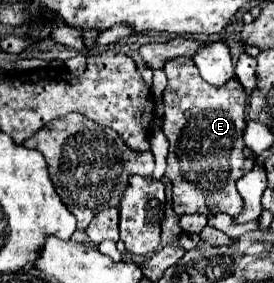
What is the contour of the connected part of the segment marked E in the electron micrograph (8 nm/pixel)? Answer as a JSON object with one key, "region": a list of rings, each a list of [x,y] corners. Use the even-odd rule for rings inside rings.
{"region":[[[173,58],[165,62],[167,88],[163,92],[163,134],[169,138],[169,156],[165,176],[173,184],[173,210],[185,214],[225,212],[239,216],[245,208],[235,182],[255,166],[255,156],[243,144],[245,128],[245,90],[231,78],[225,86],[205,82],[191,58]]]}

